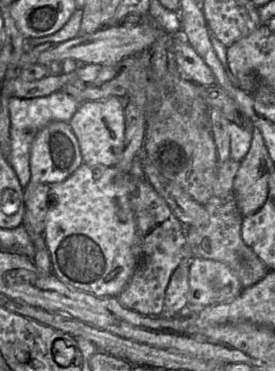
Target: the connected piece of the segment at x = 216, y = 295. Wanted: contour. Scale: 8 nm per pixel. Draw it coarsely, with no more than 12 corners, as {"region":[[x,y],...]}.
{"region":[[192,257],[188,308],[234,299],[243,287],[224,263]]}

